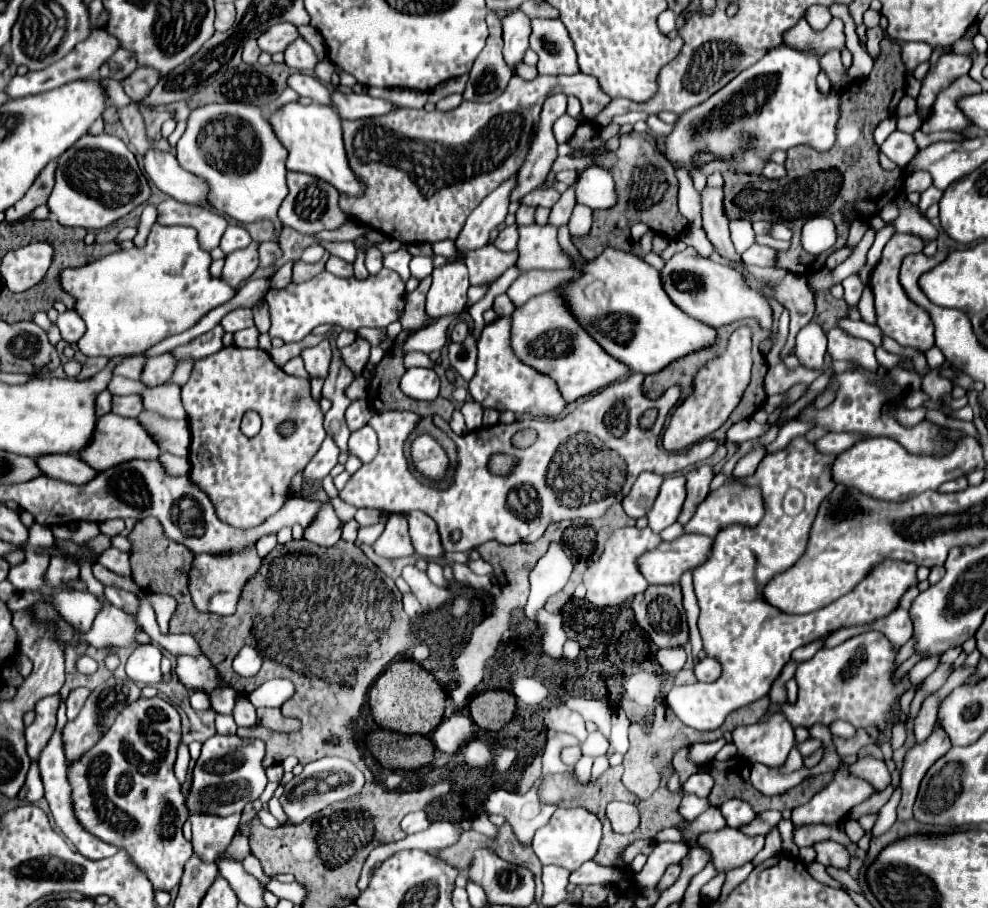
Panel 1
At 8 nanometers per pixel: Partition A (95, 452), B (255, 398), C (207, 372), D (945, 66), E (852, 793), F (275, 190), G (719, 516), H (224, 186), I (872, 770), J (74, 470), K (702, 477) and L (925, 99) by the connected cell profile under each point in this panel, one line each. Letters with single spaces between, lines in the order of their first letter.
A
B C
D L
E
F H
G
I
J
K

